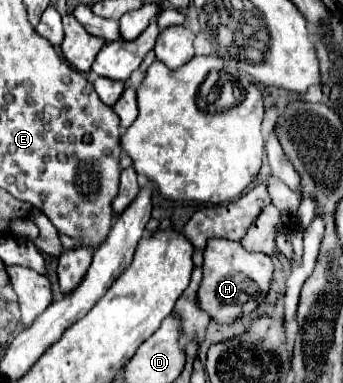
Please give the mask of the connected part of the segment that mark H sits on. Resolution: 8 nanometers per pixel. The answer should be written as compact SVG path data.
M207 239L203 259L203 279L197 291L197 305L213 321L231 325L235 319L253 313L269 295L269 287L273 281L273 261L265 253L249 253L237 241Z

